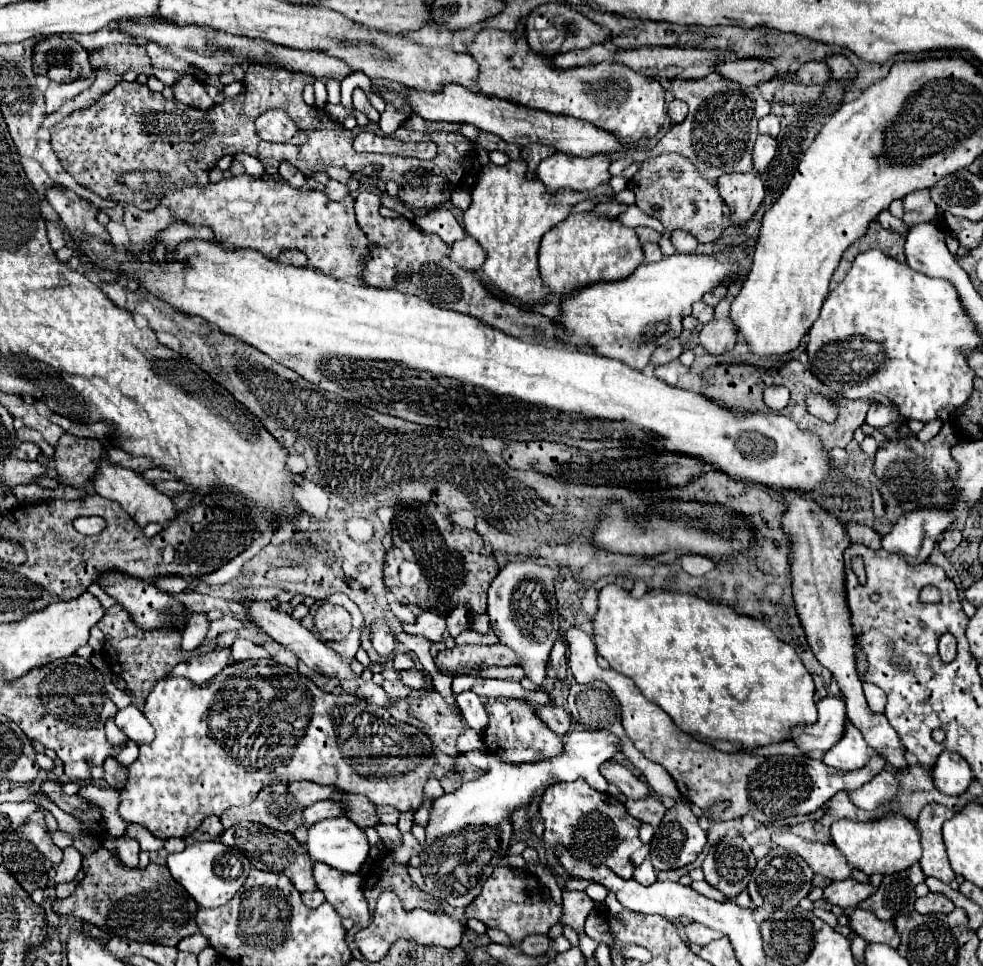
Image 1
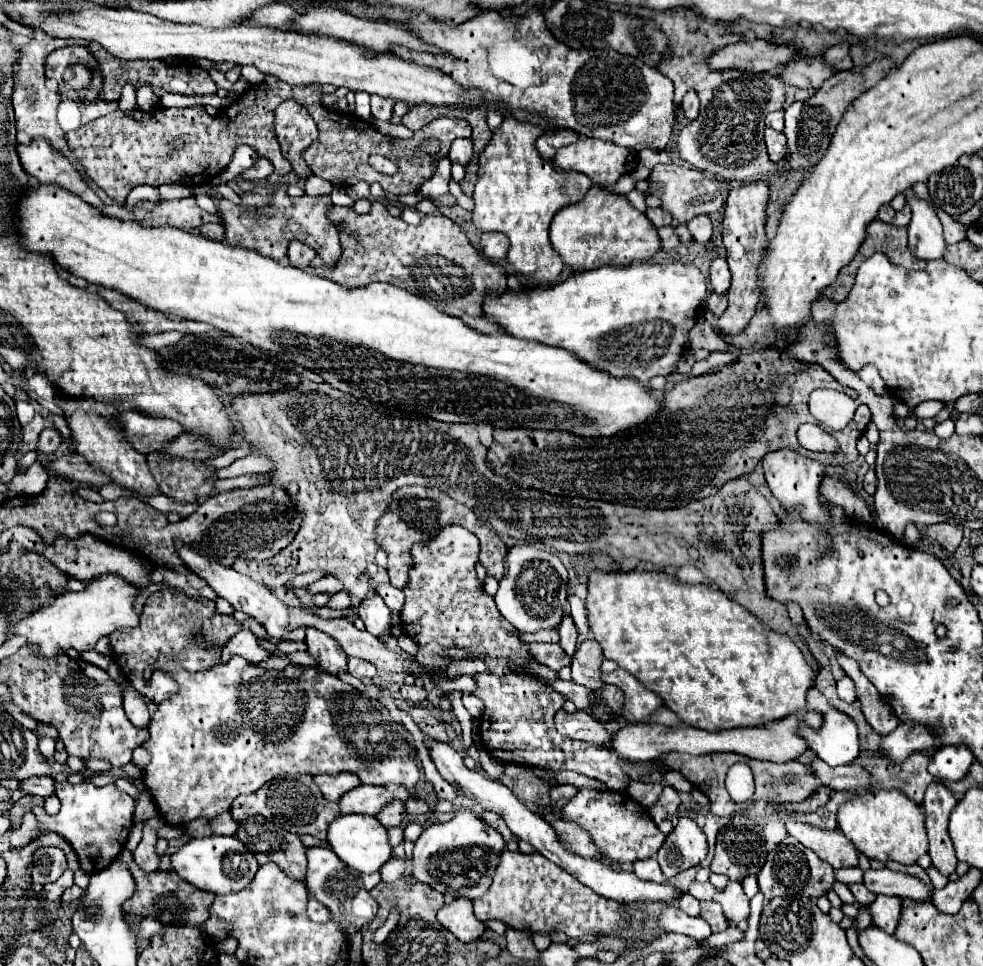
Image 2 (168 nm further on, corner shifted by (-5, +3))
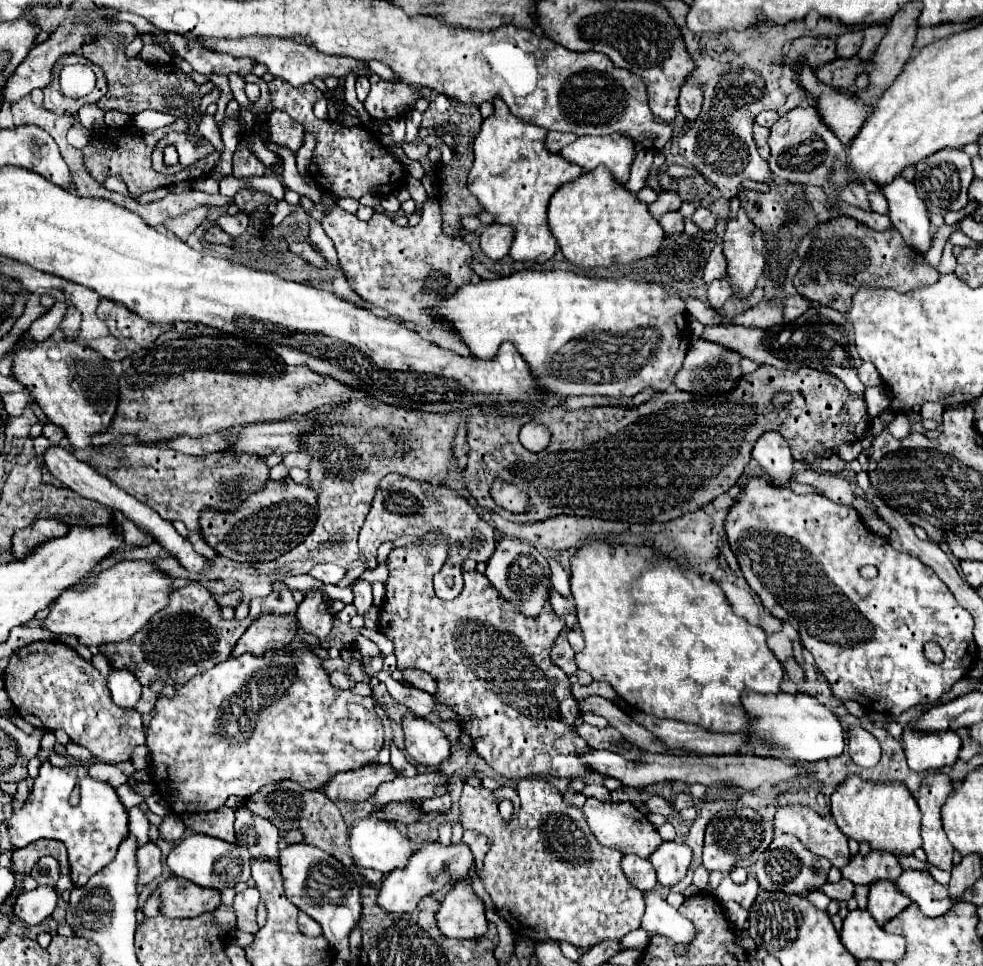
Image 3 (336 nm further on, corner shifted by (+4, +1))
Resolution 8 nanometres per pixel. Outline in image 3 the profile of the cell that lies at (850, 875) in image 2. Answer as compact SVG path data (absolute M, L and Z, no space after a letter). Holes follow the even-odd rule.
M870 852L868 856L856 854L844 868L842 876L854 884L872 884L876 880L896 880L902 874L898 858L888 852Z

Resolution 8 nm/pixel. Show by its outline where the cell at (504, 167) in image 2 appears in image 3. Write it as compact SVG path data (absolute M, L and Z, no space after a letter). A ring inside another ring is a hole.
M498 98L494 102L494 114L482 122L482 128L474 140L476 160L468 174L468 190L478 198L484 210L494 216L494 224L514 228L510 256L516 262L544 264L552 260L556 240L546 222L548 202L560 186L582 176L580 166L574 166L560 154L550 154L544 148L546 134L546 130L536 128L534 124L516 120L508 106Z

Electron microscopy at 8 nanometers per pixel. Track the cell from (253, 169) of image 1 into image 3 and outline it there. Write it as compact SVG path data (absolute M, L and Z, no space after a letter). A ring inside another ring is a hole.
M238 148L234 152L234 170L232 176L234 178L248 178L248 176L264 176L266 174L266 166L246 148Z

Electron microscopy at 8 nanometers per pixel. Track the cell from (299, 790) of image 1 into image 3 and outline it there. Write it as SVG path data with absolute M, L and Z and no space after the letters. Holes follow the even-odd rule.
M386 764L386 766L368 766L360 770L348 770L348 772L338 772L332 776L322 792L332 800L344 800L344 802L362 802L368 800L370 792L374 792L380 784L390 782L396 778L396 770Z

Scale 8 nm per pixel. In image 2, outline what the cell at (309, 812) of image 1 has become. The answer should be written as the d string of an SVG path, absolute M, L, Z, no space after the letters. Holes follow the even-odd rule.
M363 784L351 792L347 792L339 800L339 808L343 814L379 814L383 806L393 800L407 802L409 790L405 786L369 786Z

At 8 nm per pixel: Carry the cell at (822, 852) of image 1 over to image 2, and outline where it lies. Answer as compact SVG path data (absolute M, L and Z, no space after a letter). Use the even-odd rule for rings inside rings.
M787 822L787 832L803 846L813 848L815 854L835 870L857 866L857 850L841 830L823 830L803 822Z

